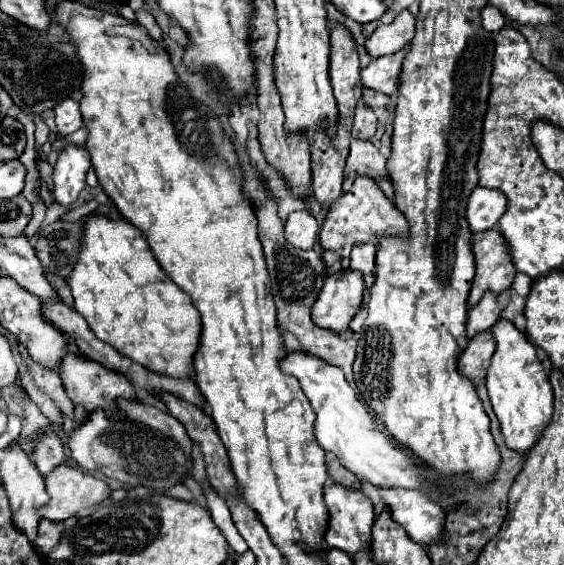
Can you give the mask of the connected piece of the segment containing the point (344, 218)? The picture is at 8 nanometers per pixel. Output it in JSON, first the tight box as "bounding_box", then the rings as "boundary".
{"bounding_box":[320,177,408,257],"boundary":[[[356,177],[352,189],[344,193],[334,205],[328,209],[326,221],[320,231],[320,247],[338,253],[340,257],[348,257],[350,249],[356,243],[376,243],[380,237],[404,235],[408,231],[406,217],[396,209],[396,205],[378,189],[378,185],[370,177]]]}

